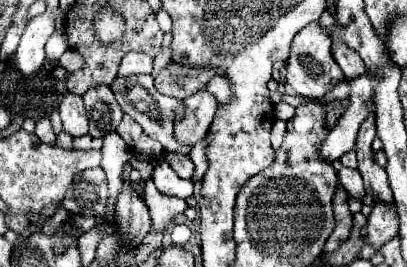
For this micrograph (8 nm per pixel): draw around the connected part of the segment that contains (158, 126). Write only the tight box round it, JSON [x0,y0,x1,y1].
[110,74,188,154]

